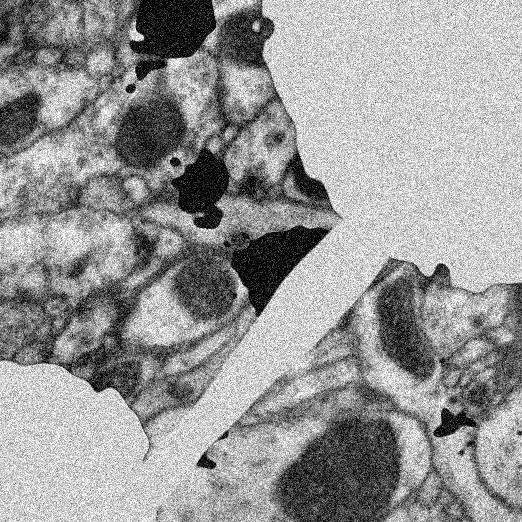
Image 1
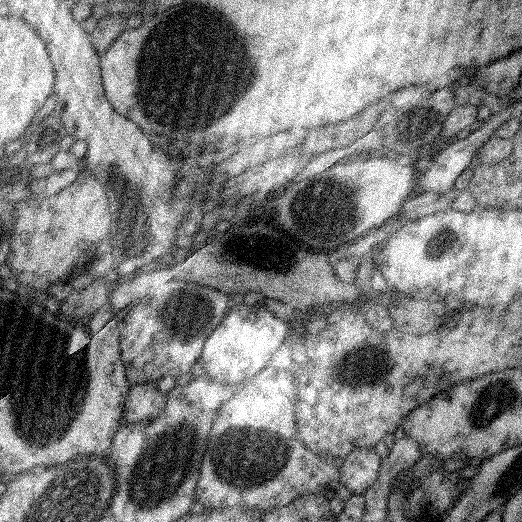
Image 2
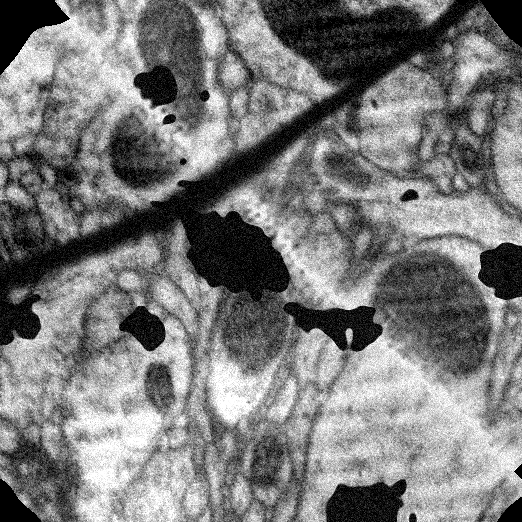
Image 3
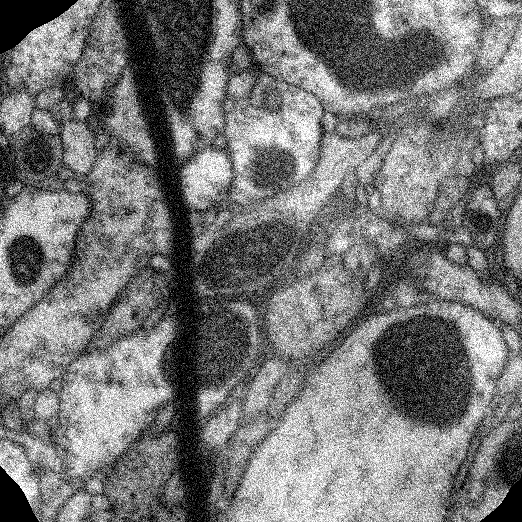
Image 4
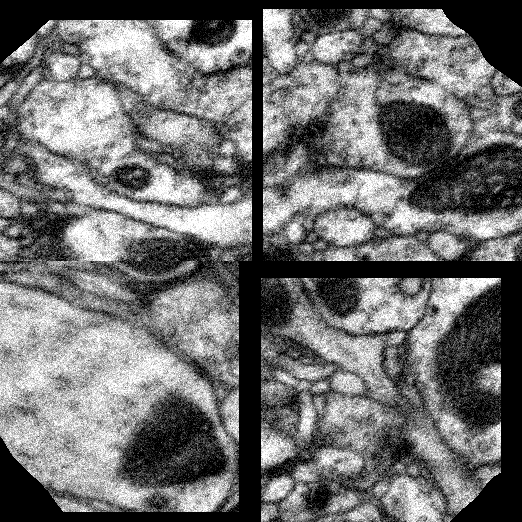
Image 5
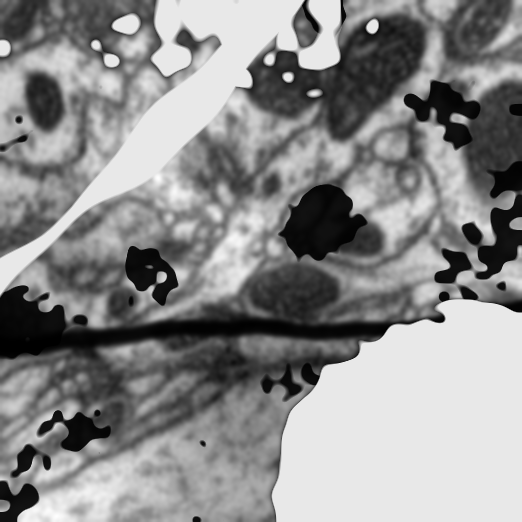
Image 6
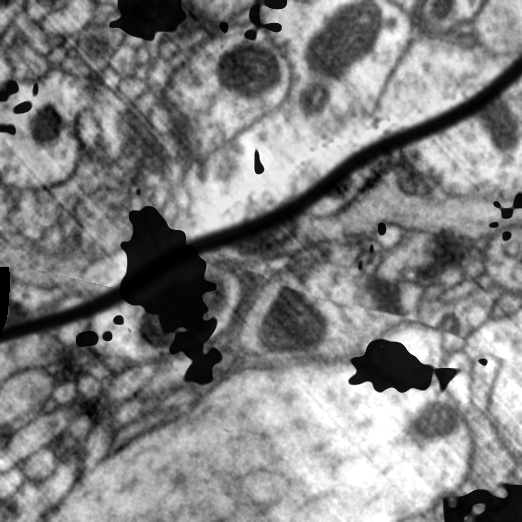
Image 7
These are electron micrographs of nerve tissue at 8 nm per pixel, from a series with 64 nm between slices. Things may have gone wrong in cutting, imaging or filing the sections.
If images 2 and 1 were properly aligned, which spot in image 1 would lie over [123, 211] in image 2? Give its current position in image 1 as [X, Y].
[409, 328]

